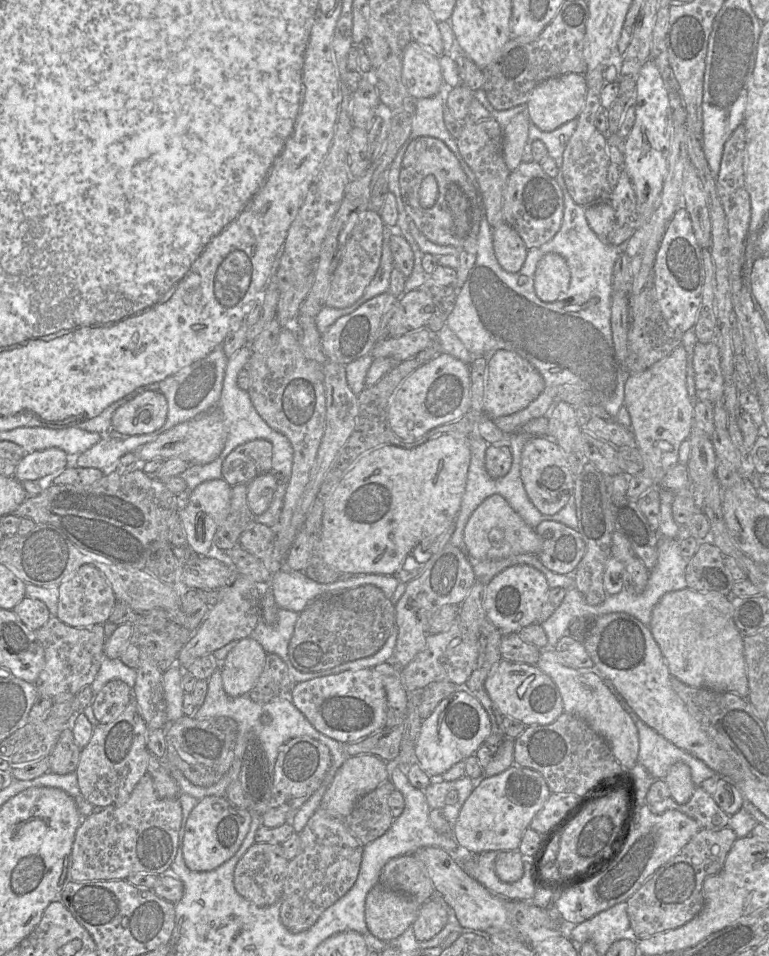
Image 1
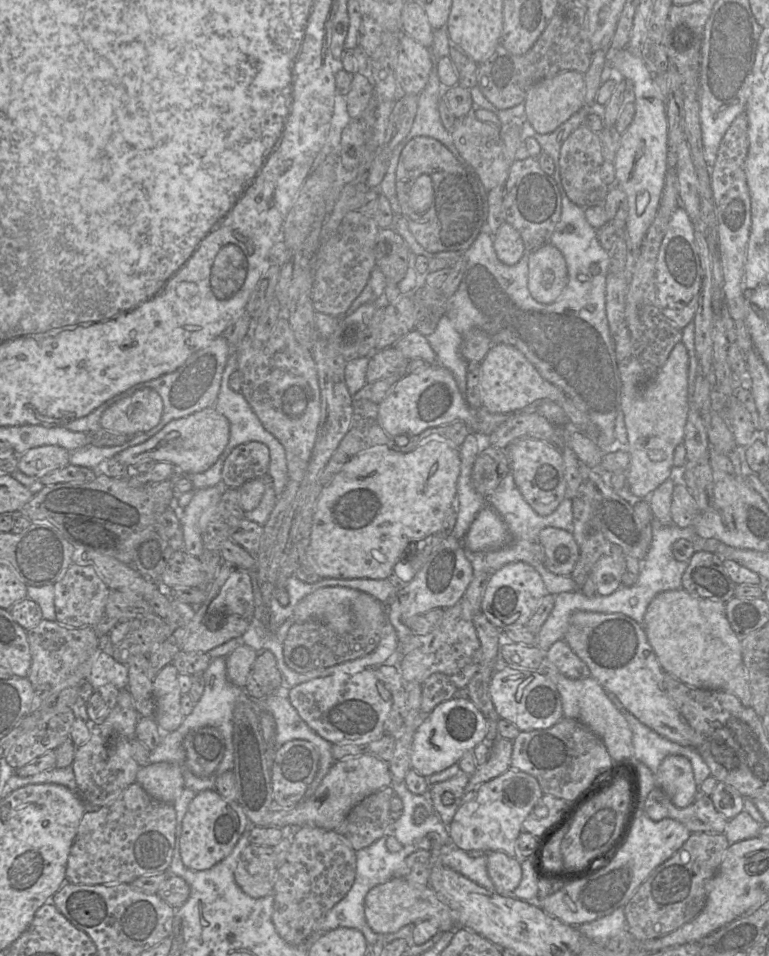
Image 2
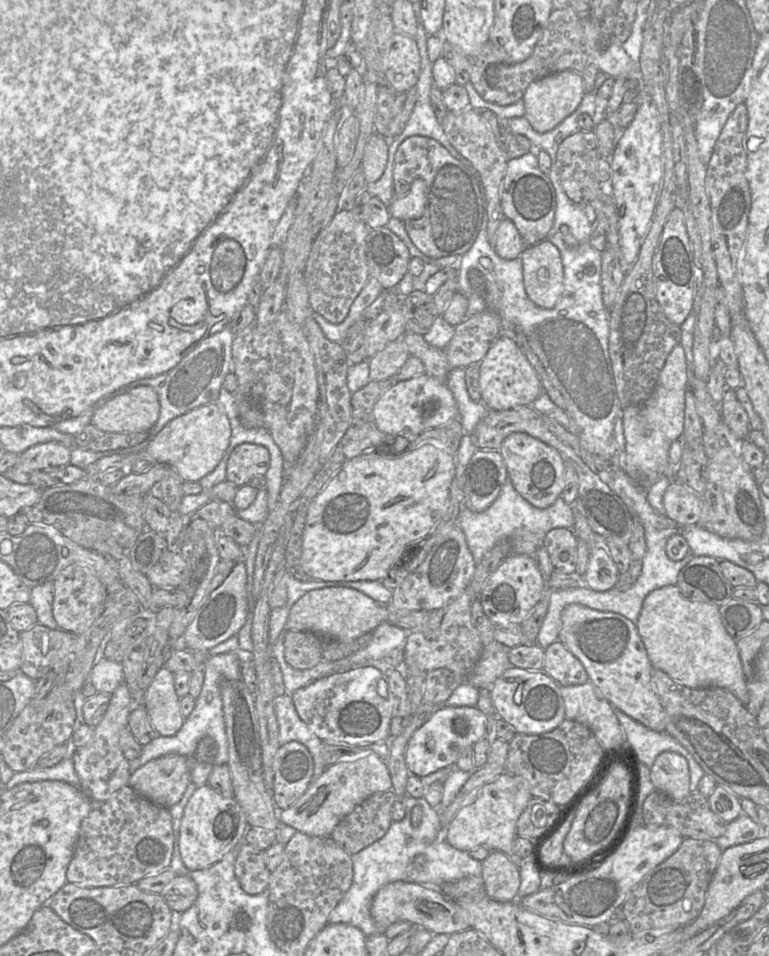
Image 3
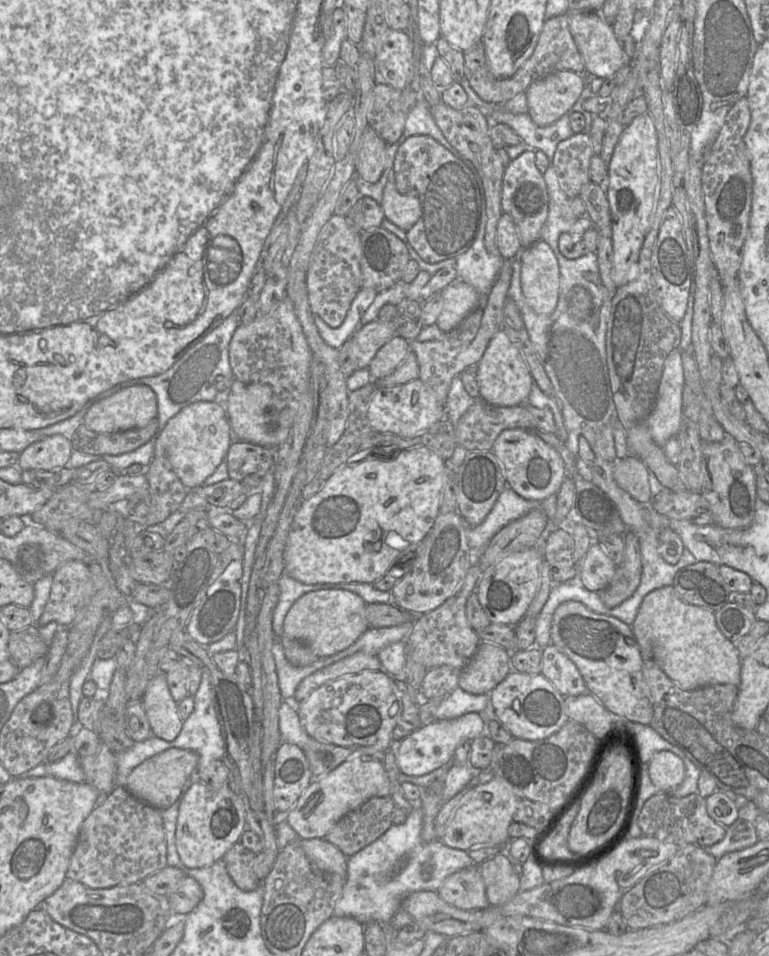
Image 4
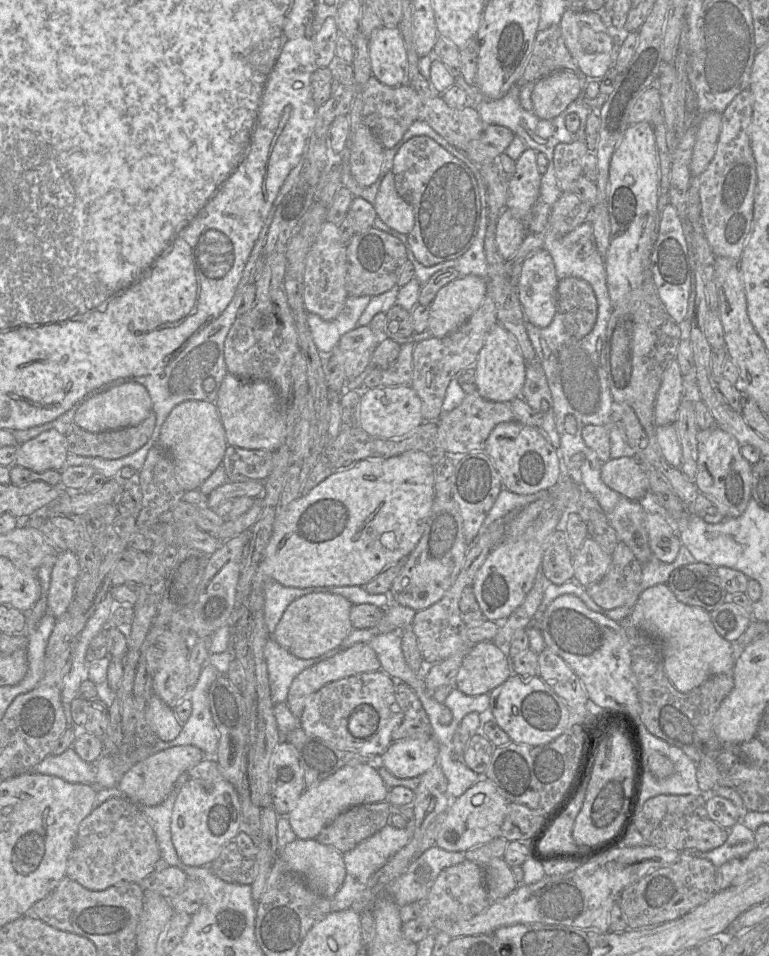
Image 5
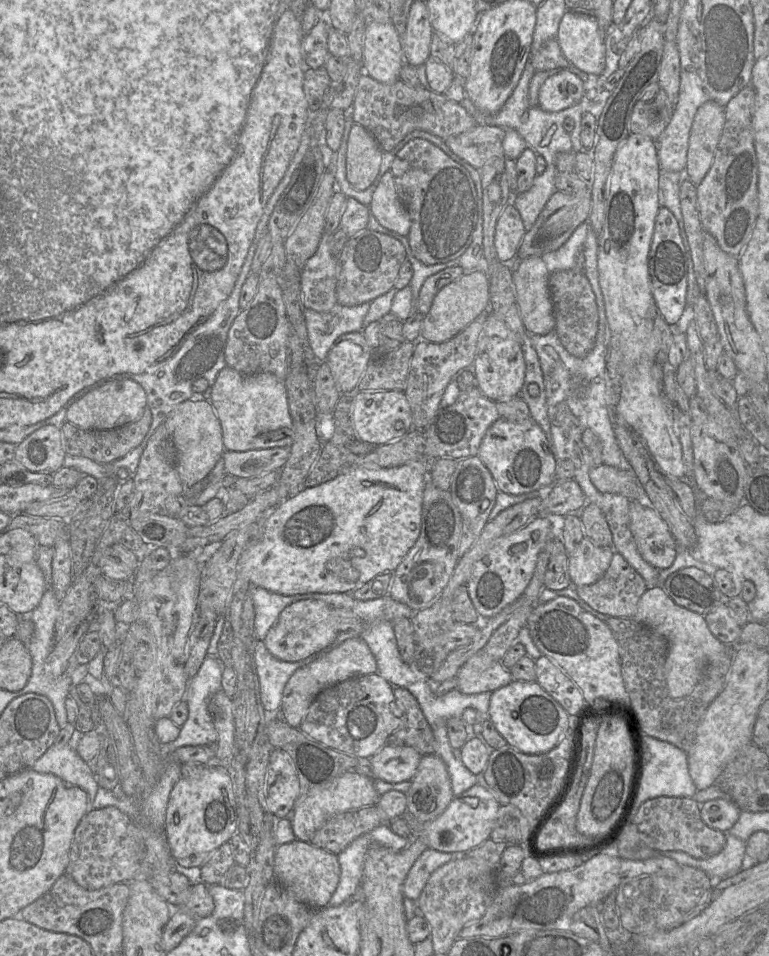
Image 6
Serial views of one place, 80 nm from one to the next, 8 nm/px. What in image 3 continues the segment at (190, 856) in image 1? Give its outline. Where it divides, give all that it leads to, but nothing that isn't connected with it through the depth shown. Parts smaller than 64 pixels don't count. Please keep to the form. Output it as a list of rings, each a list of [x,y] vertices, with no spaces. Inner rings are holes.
[[[208,785],[196,787],[184,808],[180,823],[178,844],[183,864],[190,871],[212,866],[243,843],[248,827],[246,815],[234,798],[224,797]]]

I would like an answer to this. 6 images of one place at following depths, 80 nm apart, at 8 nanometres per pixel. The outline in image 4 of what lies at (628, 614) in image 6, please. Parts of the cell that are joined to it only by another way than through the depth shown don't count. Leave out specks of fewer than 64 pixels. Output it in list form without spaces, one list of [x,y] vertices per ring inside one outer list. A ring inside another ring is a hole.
[[[630,530],[624,535],[624,557],[618,566],[609,585],[599,591],[603,603],[616,607],[636,591],[641,581],[642,557],[637,535]]]

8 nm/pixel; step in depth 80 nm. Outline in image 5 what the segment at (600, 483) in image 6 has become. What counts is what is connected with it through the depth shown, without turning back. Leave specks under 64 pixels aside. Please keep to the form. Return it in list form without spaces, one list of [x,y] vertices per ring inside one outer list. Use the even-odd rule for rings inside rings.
[[[634,456],[604,462],[601,479],[609,488],[631,501],[642,500],[649,491],[649,480],[643,464]]]

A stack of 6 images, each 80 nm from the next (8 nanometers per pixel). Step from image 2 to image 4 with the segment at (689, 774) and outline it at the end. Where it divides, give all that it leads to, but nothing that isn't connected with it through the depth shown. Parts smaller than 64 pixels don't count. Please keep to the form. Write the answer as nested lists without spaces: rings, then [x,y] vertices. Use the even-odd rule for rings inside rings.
[[[670,751],[656,752],[649,761],[649,777],[662,793],[670,793],[684,780],[683,761]]]

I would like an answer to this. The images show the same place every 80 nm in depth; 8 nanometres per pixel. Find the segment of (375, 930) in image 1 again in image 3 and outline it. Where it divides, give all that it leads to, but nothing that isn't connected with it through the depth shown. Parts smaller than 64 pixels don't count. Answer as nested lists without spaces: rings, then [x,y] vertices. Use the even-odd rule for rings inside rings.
[[[394,881],[382,887],[372,900],[371,915],[377,925],[382,927],[408,921],[433,934],[452,935],[471,928],[467,911],[454,900],[445,897],[439,889],[405,881]]]

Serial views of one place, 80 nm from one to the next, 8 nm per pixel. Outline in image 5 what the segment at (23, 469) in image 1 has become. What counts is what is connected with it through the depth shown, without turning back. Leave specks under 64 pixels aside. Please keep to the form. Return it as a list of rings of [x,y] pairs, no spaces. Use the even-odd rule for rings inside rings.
[[[55,429],[18,444],[14,464],[34,471],[62,470],[68,450],[66,438]]]

